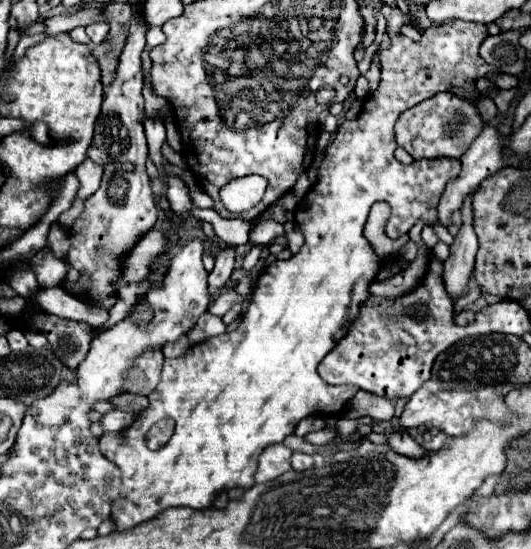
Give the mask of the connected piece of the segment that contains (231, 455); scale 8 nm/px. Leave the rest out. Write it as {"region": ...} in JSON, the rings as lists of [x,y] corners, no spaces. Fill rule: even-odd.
{"region":[[[451,20],[447,24],[429,26],[423,30],[419,42],[399,34],[391,38],[389,48],[381,50],[379,58],[383,70],[379,88],[367,94],[363,110],[355,120],[341,122],[325,150],[317,184],[303,196],[295,210],[295,222],[305,238],[301,250],[289,260],[275,260],[261,272],[237,330],[209,338],[201,344],[193,344],[183,356],[165,360],[161,382],[149,396],[149,408],[143,410],[125,432],[121,432],[125,442],[119,440],[119,432],[105,432],[99,438],[103,456],[119,466],[123,480],[121,494],[113,502],[111,510],[117,530],[129,530],[173,506],[205,510],[221,490],[231,490],[237,486],[251,488],[255,484],[253,474],[257,470],[257,458],[267,446],[283,442],[295,432],[295,426],[305,416],[319,412],[321,416],[335,416],[347,408],[359,388],[327,384],[317,374],[317,366],[347,334],[351,322],[359,314],[359,306],[371,296],[369,284],[381,268],[381,258],[363,236],[369,210],[375,202],[387,202],[391,206],[385,234],[393,240],[409,232],[419,220],[431,226],[437,222],[437,204],[445,184],[461,172],[461,160],[449,156],[415,160],[409,166],[397,162],[393,156],[397,148],[393,124],[407,108],[435,96],[437,92],[447,92],[453,86],[467,90],[469,98],[477,98],[479,94],[475,90],[475,80],[485,74],[499,74],[497,66],[487,64],[479,56],[479,46],[487,36],[489,32],[485,24]],[[161,418],[173,418],[177,426],[171,440],[153,452],[145,446],[145,434],[153,426],[153,420]]]}

